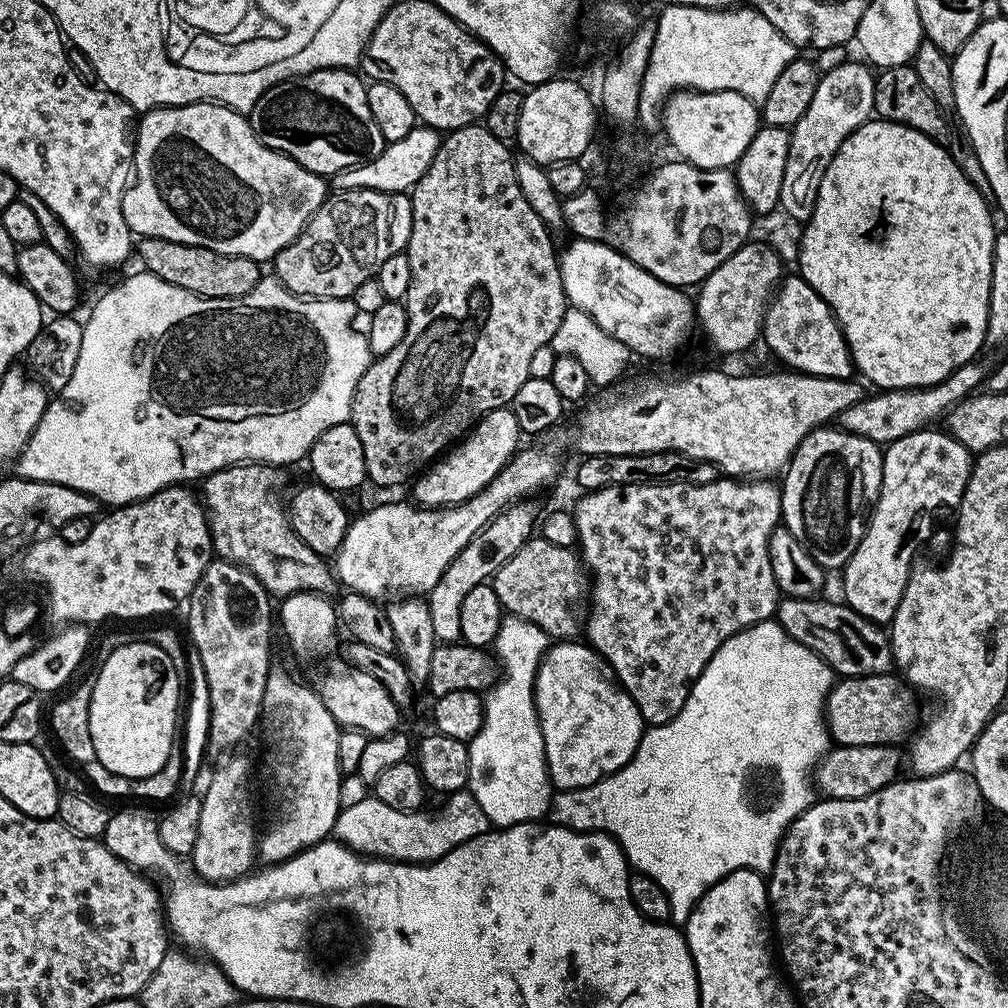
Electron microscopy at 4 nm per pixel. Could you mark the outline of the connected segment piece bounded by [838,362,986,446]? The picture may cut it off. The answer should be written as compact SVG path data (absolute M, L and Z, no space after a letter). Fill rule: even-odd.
M980 362L964 364L942 382L929 388L890 388L877 391L877 396L865 395L864 399L854 402L854 406L846 406L846 410L840 412L838 424L845 432L858 434L870 442L887 446L898 442L898 438L906 438L935 425L932 424L935 420L943 421L953 406L973 395L985 380L986 368Z

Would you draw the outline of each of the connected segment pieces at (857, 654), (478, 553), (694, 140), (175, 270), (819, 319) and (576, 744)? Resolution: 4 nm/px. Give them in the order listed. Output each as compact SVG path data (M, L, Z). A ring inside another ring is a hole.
M797 596L781 599L776 607L775 621L794 638L805 644L814 654L828 663L837 677L887 676L893 671L892 637L881 625L862 618L847 604L825 598L803 600Z
M532 502L511 504L509 508L504 508L498 513L478 535L470 538L470 542L460 551L458 558L454 558L454 562L450 562L450 566L446 566L442 578L438 578L438 582L426 594L431 625L434 626L434 634L441 645L454 644L460 640L460 631L462 630L462 598L466 598L466 594L470 594L470 590L474 590L474 586L491 581L496 571L506 562L510 562L510 558L514 558L514 554L518 554L518 550L522 550L522 546L527 540L533 539L534 532L532 532L532 527L535 524L537 527L538 516L536 520L536 508L532 505Z
M676 90L668 96L662 115L663 135L676 147L675 155L699 168L731 169L762 124L757 105L736 92Z
M146 236L139 241L138 256L139 252L140 260L144 263L141 265L147 271L170 282L170 286L178 286L196 296L242 298L250 294L262 279L261 261L234 254L218 254L214 250L206 250L206 246L190 246L182 242L170 242L166 238Z
M799 274L785 275L768 301L764 309L762 344L784 363L781 365L806 376L847 380L854 372L848 343L832 307Z
M570 639L553 643L548 651L544 653L544 657L540 659L540 665L536 671L536 713L540 719L540 729L542 730L542 742L544 743L544 757L546 758L546 766L548 767L548 777L552 780L553 785L560 790L585 788L594 782L598 782L602 778L612 776L622 766L629 764L632 760L634 750L638 750L640 740L644 737L646 731L646 722L642 718L642 714L638 710L634 698L630 698L628 691L620 685L620 681L617 680L611 666L587 643L576 643L580 642L577 642L575 639Z

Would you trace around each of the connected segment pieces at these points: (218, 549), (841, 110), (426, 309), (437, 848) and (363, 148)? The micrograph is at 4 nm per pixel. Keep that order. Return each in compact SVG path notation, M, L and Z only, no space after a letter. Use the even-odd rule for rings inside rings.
M263 462L234 464L203 477L202 503L208 514L212 550L219 559L249 568L273 597L299 592L331 593L338 581L333 569L292 528L289 513L280 505L284 476L279 467Z
M849 62L821 75L818 90L810 110L798 118L791 128L790 154L786 158L786 174L782 174L782 194L780 208L790 219L807 222L814 214L814 202L818 198L818 186L822 186L822 174L830 166L830 158L838 154L838 146L855 128L865 124L874 112L874 86L876 78L867 63Z
M480 122L449 132L441 139L438 154L434 154L434 162L430 162L430 170L426 170L424 177L410 193L412 229L406 251L410 258L412 281L406 297L406 334L402 337L402 342L394 346L394 350L373 359L366 374L362 374L352 399L350 422L354 430L358 430L358 438L362 441L362 454L366 454L366 474L368 480L380 488L392 488L395 484L407 485L413 478L419 477L441 453L451 449L481 416L485 416L490 410L509 407L514 394L522 390L522 382L533 375L532 363L535 362L536 355L544 347L547 349L551 345L555 332L562 324L564 312L570 307L560 277L558 248L552 245L553 233L542 222L542 218L538 218L530 202L526 202L522 186L518 184L516 177L516 160L508 148L511 147L505 141L494 138L494 134L490 134L490 130L486 130Z
M453 792L445 800L448 801L437 812L403 812L386 806L386 802L369 794L364 801L340 809L336 816L335 839L369 858L429 864L490 828L486 814L482 814L482 806L478 806L471 792Z
M323 68L275 84L262 94L262 98L258 98L258 102L254 102L250 113L254 134L267 148L286 154L306 170L325 178L378 158L386 141L382 138L382 130L378 130L378 122L374 122L374 114L370 114L365 81L359 75L356 77L356 74L346 68Z

